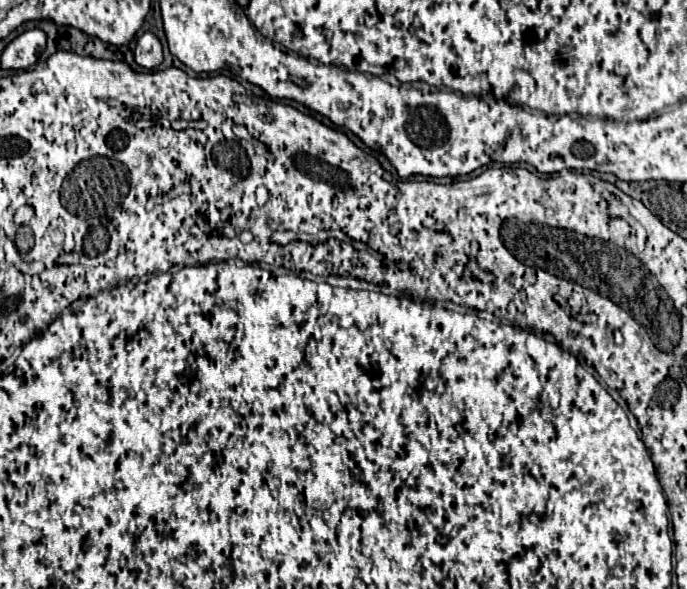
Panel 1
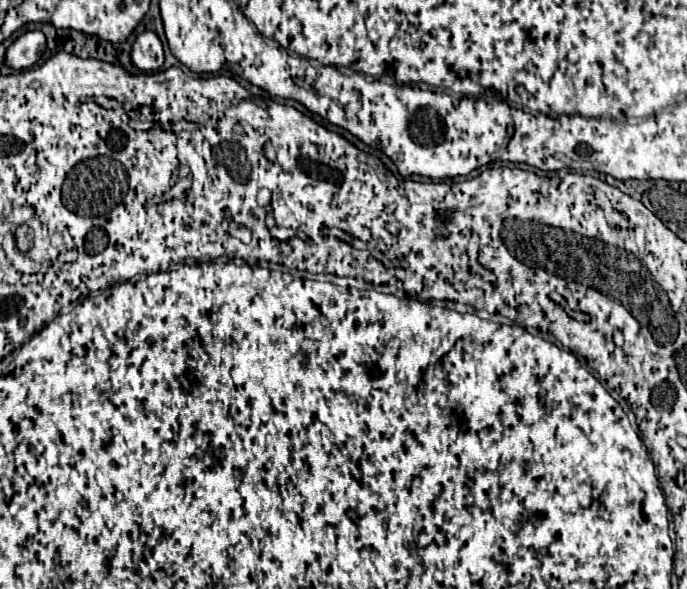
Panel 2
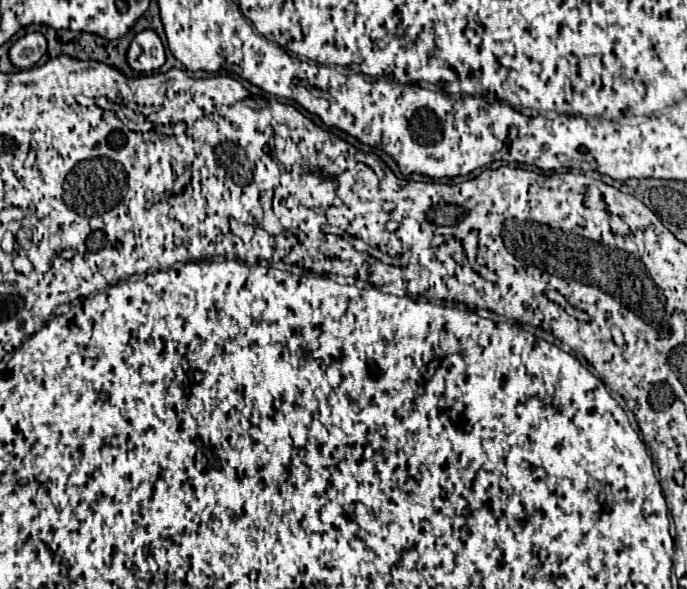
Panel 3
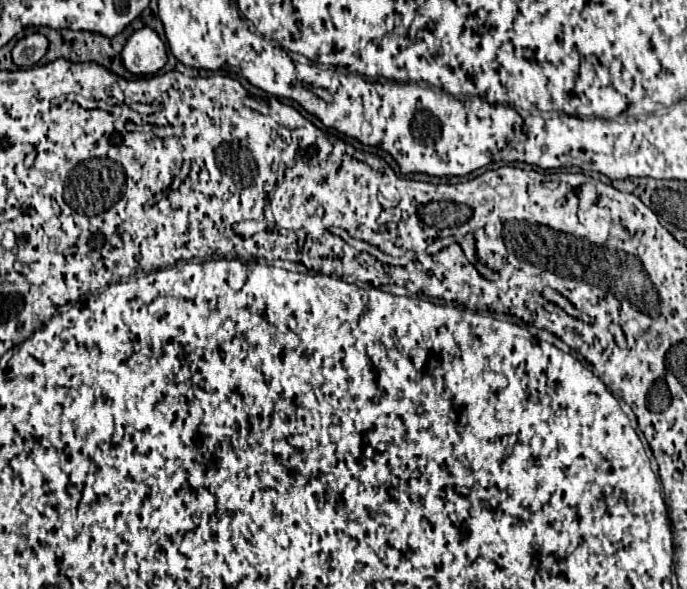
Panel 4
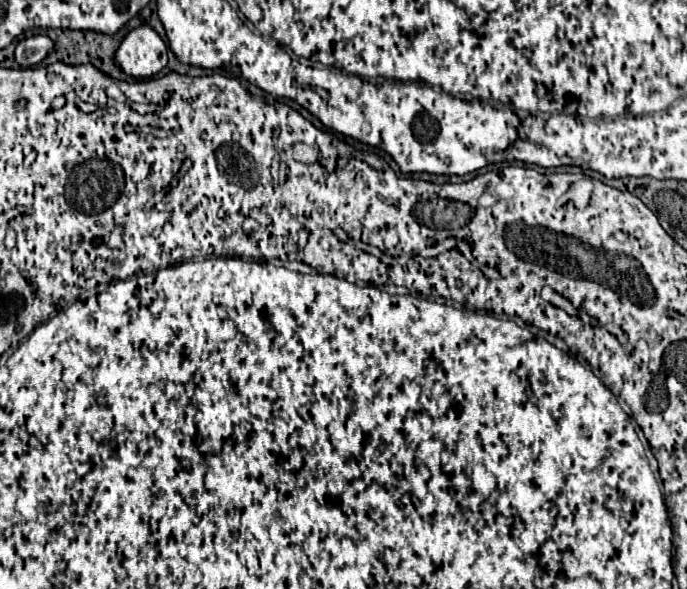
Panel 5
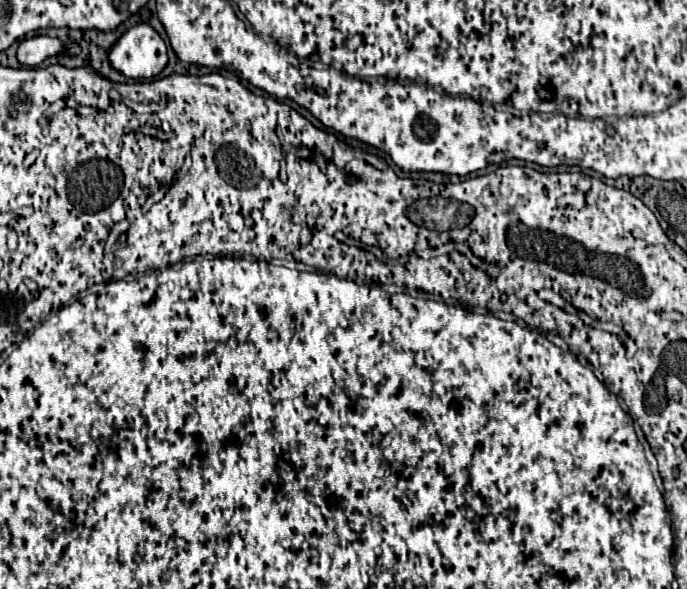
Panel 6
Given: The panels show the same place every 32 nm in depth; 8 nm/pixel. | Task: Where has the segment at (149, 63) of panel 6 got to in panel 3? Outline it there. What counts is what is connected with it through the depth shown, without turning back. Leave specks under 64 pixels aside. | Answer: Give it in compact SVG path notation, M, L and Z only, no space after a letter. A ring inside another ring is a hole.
M154 30L138 32L126 50L126 62L134 72L140 74L156 72L166 62L164 44L158 34Z

